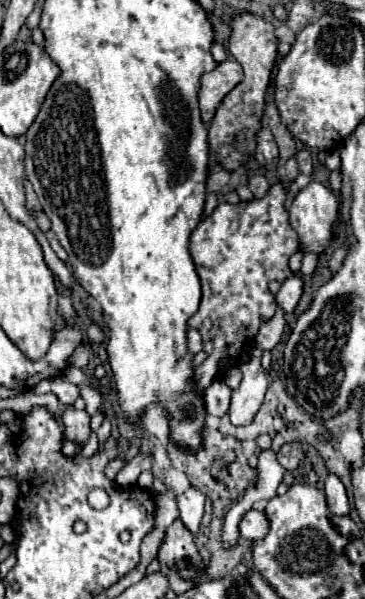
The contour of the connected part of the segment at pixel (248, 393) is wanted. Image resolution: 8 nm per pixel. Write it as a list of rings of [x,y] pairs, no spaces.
[[[254,355],[242,359],[240,371],[242,371],[242,381],[238,389],[232,391],[230,419],[234,425],[248,425],[252,423],[256,411],[264,401],[268,389],[268,377],[264,367],[260,365],[260,357]]]

